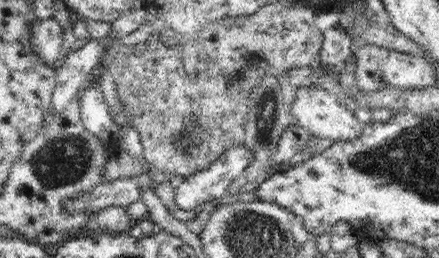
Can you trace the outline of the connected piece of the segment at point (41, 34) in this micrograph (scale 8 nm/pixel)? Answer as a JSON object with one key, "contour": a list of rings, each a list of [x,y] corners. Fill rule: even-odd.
{"contour":[[[45,18],[38,29],[35,29],[34,46],[38,54],[52,66],[62,56],[60,45],[63,41],[63,25],[54,18]]]}

